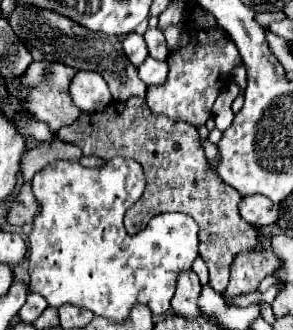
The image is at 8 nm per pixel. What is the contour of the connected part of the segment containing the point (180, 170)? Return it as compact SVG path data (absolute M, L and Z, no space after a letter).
M128 98L126 102L112 102L104 112L82 114L72 126L64 126L58 138L82 148L84 156L98 156L110 160L114 156L134 158L142 164L146 174L146 190L142 200L126 212L126 230L136 234L162 212L182 212L194 218L200 226L200 256L210 270L210 286L224 294L230 278L230 264L242 250L252 250L256 232L238 216L240 194L208 170L204 150L200 148L198 132L190 124L154 116L142 98Z

